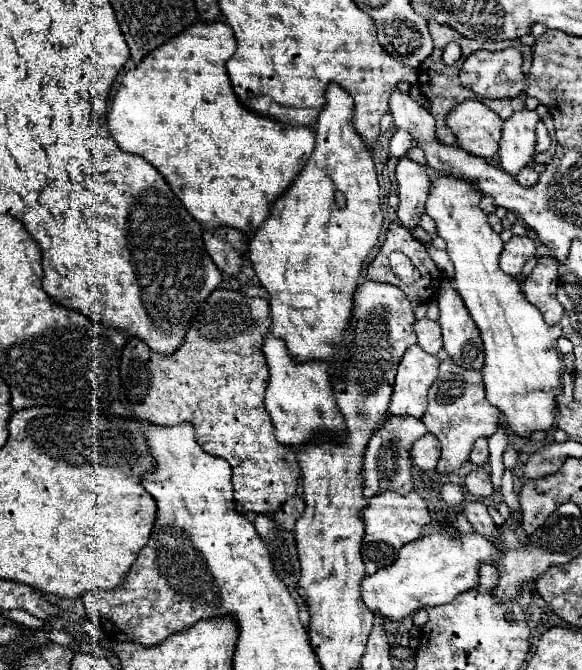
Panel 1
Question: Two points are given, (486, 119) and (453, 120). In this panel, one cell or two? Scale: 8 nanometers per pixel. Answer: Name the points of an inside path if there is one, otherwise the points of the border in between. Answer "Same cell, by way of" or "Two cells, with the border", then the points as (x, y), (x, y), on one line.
Same cell, by way of (470, 123)

